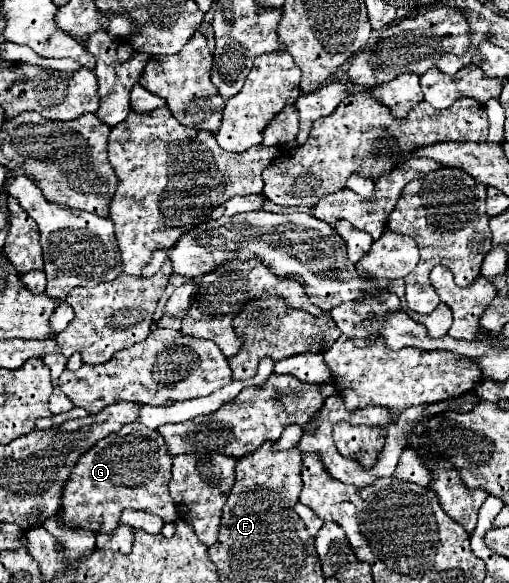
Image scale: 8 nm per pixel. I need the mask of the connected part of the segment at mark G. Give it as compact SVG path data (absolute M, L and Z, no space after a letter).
M140 422L126 424L120 432L108 434L96 446L92 446L72 468L70 480L66 482L66 488L62 490L62 508L56 516L56 520L64 522L66 526L82 526L90 528L94 532L112 532L118 522L124 508L136 508L146 510L152 514L158 514L164 522L176 522L176 508L168 494L168 482L170 482L170 468L172 468L172 456L168 452L166 442L162 440L162 434L158 430L150 430Z

